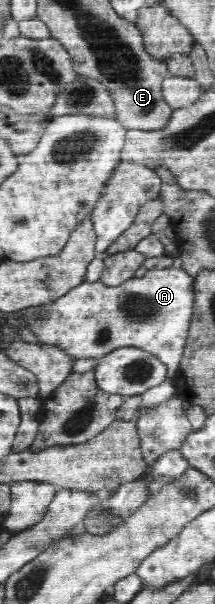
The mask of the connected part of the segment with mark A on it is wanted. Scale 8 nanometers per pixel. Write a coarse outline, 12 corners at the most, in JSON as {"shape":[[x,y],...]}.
{"shape":[[195,279],[84,281],[25,322],[75,359],[127,346],[174,381]]}

